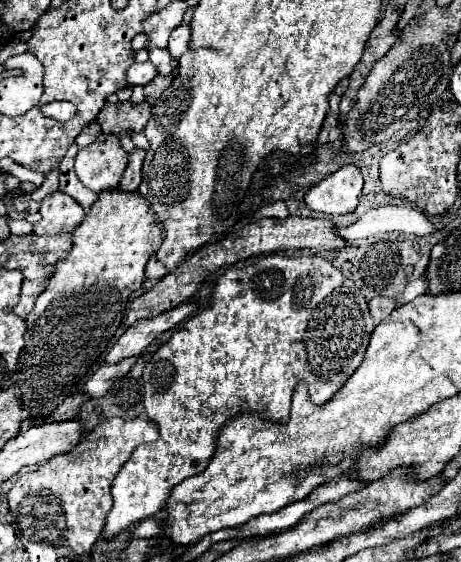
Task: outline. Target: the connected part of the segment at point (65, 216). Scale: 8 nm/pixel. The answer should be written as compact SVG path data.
M63 191L49 193L39 207L41 221L33 225L37 235L57 235L63 231L73 231L77 223L85 217L83 207Z

